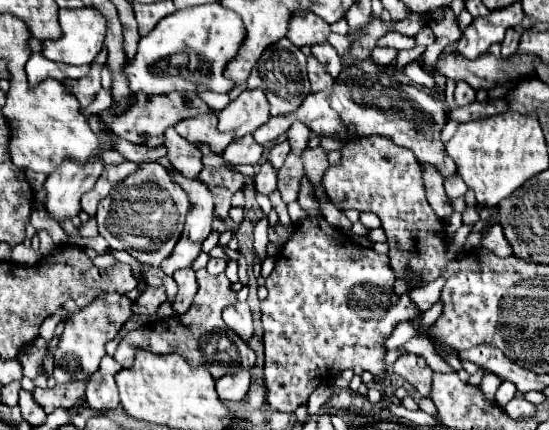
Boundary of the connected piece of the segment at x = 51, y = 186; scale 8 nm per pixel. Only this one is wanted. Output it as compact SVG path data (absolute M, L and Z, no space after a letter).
M98 159L76 165L66 161L58 165L54 173L46 179L46 213L54 221L62 223L64 219L74 219L80 215L80 197L90 191L102 173L102 163Z

